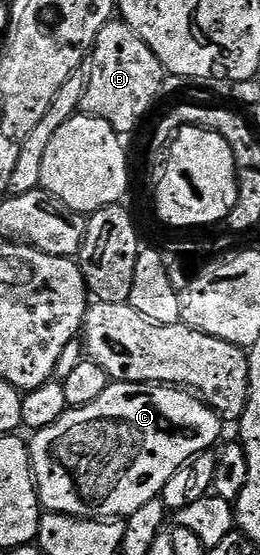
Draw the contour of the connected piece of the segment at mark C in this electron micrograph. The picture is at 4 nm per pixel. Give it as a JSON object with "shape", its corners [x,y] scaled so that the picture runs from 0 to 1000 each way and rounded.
{"shape":[[[438,686],[400,701],[400,708],[385,708],[385,715],[369,715],[369,723],[354,723],[354,730],[273,733],[196,769],[173,769],[162,777],[127,778],[123,789],[131,793],[119,789],[108,804],[115,809],[115,834],[131,841],[131,867],[146,881],[150,908],[181,923],[212,921],[235,928],[296,928],[323,935],[469,935],[523,924],[523,917],[538,917],[538,910],[569,910],[569,903],[612,897],[631,874],[646,874],[646,867],[662,858],[681,856],[769,814],[804,813],[827,804],[819,798],[835,795],[838,782],[850,780],[854,768],[862,768],[858,757],[804,724],[762,715],[715,719],[712,708],[719,710],[685,694],[458,690]]]}

